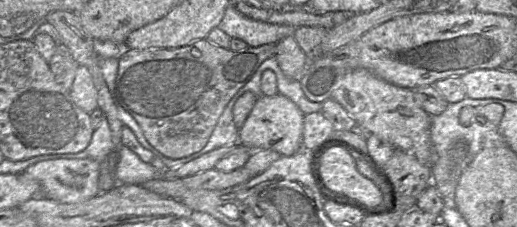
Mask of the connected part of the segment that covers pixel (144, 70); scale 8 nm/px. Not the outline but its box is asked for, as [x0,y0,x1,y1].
[113,38,276,159]

